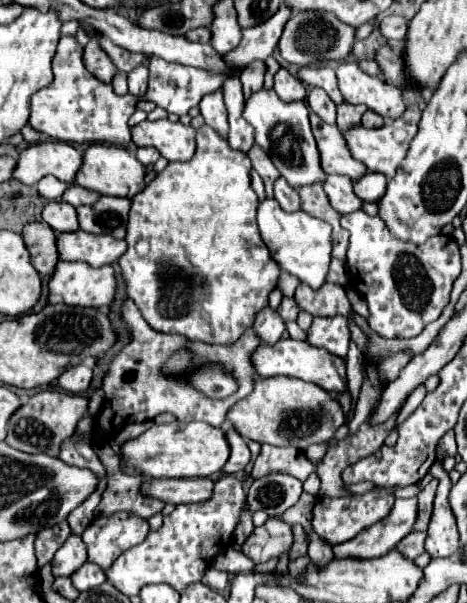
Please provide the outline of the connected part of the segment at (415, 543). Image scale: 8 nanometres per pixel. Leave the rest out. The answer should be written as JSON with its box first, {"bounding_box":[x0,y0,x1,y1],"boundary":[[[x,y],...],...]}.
{"bounding_box":[399,532,427,560],"boundary":[[[411,532],[411,534],[407,534],[407,538],[399,544],[399,550],[403,550],[403,552],[407,554],[407,558],[413,560],[413,558],[417,558],[419,554],[425,552],[425,548],[423,548],[425,538],[427,538],[425,532]]]}

